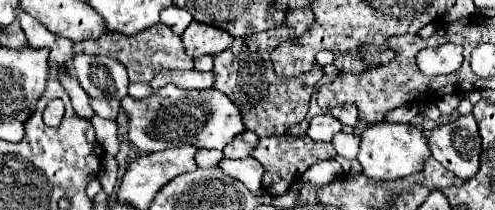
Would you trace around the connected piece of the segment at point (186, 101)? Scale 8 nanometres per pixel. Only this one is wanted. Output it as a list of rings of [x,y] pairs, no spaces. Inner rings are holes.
[[[167,84],[143,100],[127,96],[121,106],[129,118],[129,140],[147,154],[175,148],[179,144],[223,150],[237,134],[247,130],[239,108],[215,88],[185,90]]]

